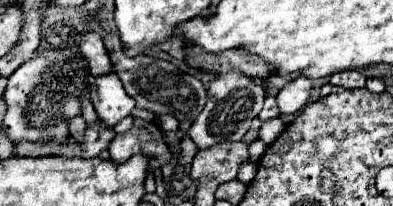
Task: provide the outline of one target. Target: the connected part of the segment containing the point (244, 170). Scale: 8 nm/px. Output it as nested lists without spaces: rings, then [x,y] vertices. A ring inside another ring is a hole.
[[[253,163],[242,164],[239,168],[237,179],[242,183],[248,185],[256,174],[256,168],[256,165]]]

